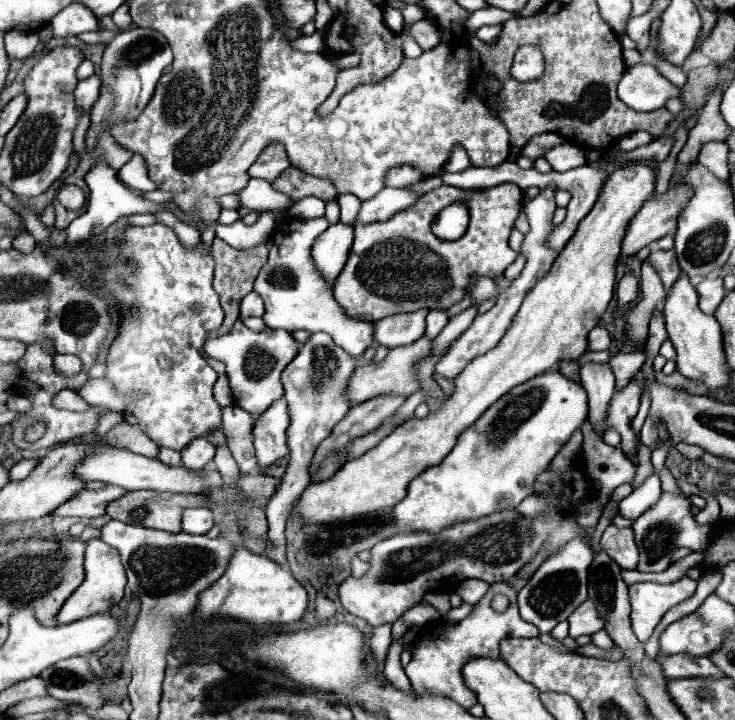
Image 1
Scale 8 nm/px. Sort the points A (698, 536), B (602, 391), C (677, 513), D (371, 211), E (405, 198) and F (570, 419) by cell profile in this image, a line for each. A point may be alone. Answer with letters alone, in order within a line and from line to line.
A C
B
D E
F

